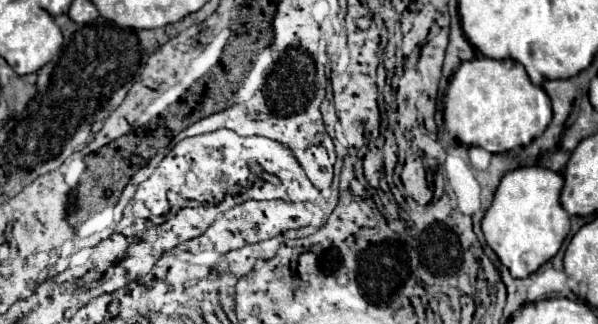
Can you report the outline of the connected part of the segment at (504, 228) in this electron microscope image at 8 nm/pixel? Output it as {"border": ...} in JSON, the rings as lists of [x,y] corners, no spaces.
{"border":[[[542,166],[516,168],[500,180],[492,206],[482,218],[482,232],[488,246],[514,278],[526,278],[550,260],[570,232],[570,216],[560,204],[564,178]]]}

